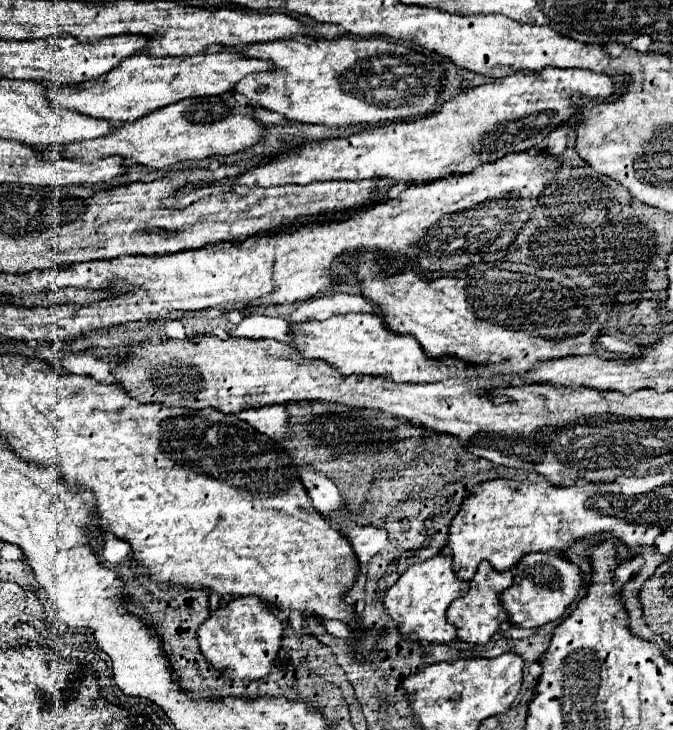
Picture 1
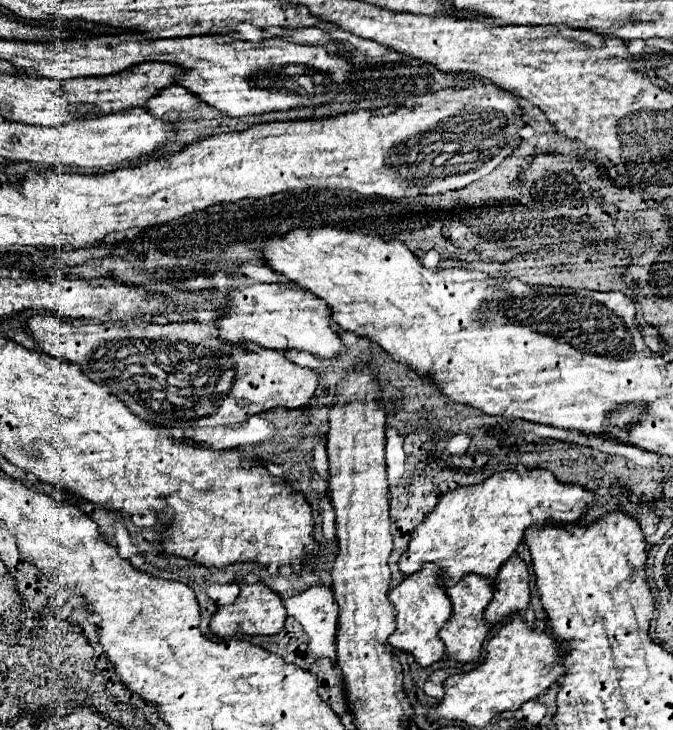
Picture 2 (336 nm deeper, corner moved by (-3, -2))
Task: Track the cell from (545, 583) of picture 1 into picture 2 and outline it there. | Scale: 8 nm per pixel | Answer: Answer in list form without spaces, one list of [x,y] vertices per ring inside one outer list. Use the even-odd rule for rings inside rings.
[[[513,555],[503,563],[495,577],[495,591],[491,603],[485,607],[485,621],[499,623],[509,613],[525,611],[529,607],[529,571],[521,557]]]

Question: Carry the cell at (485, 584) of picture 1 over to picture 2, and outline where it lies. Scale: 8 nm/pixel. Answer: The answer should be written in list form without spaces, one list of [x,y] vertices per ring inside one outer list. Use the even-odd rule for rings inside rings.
[[[469,573],[457,585],[449,587],[447,595],[451,597],[451,603],[453,603],[453,615],[445,623],[445,627],[439,631],[439,635],[447,647],[447,657],[453,661],[461,661],[461,663],[473,663],[481,657],[483,641],[489,633],[489,625],[483,619],[483,609],[491,601],[493,581],[487,577],[479,577],[475,573]]]

